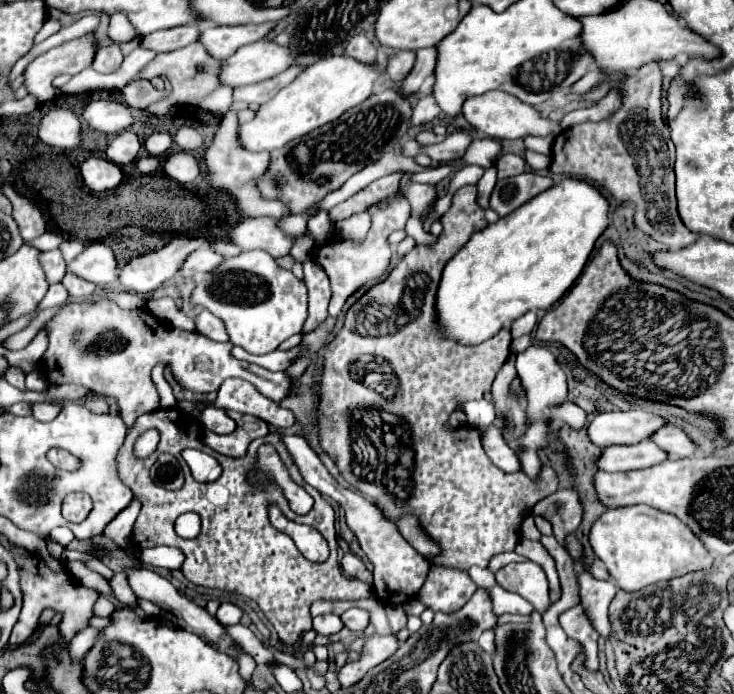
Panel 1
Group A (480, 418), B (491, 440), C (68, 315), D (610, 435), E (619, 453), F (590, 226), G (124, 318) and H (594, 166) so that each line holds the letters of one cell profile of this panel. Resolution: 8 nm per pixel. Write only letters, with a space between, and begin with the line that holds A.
A
B
C G
D
E
F
H

